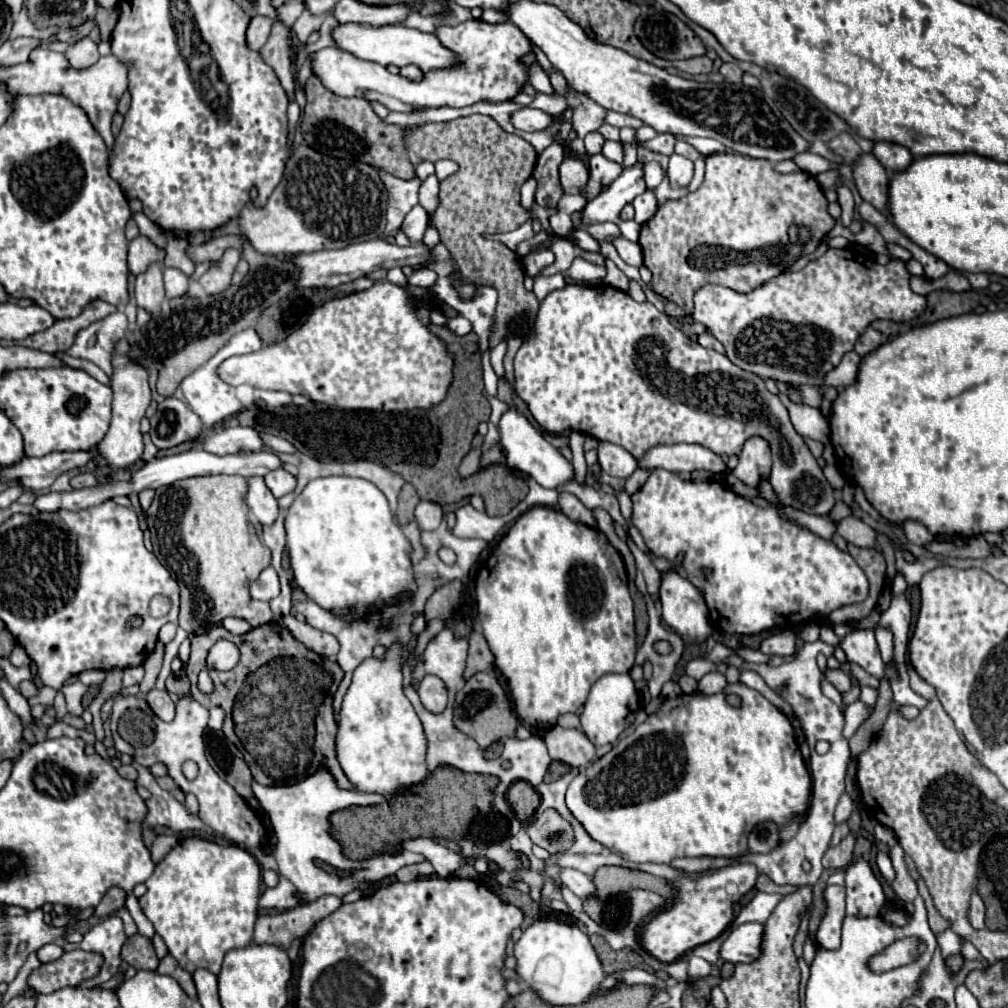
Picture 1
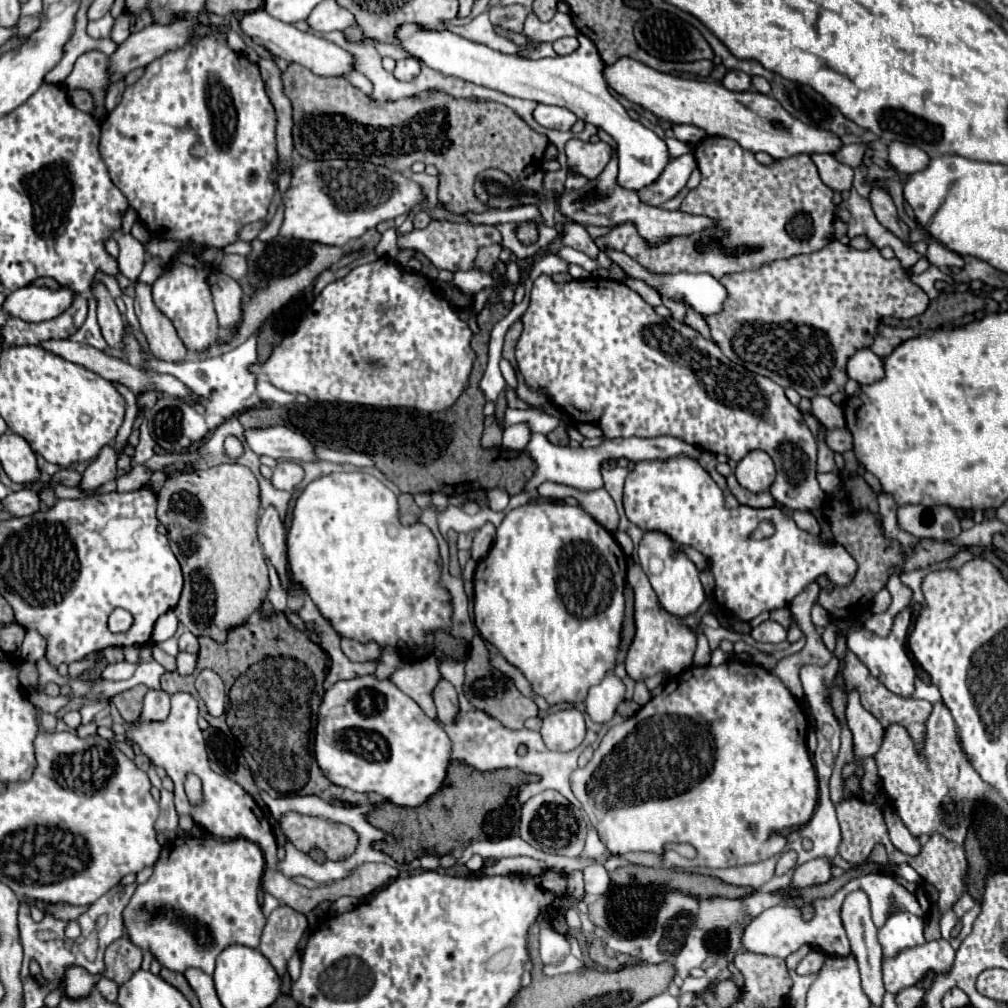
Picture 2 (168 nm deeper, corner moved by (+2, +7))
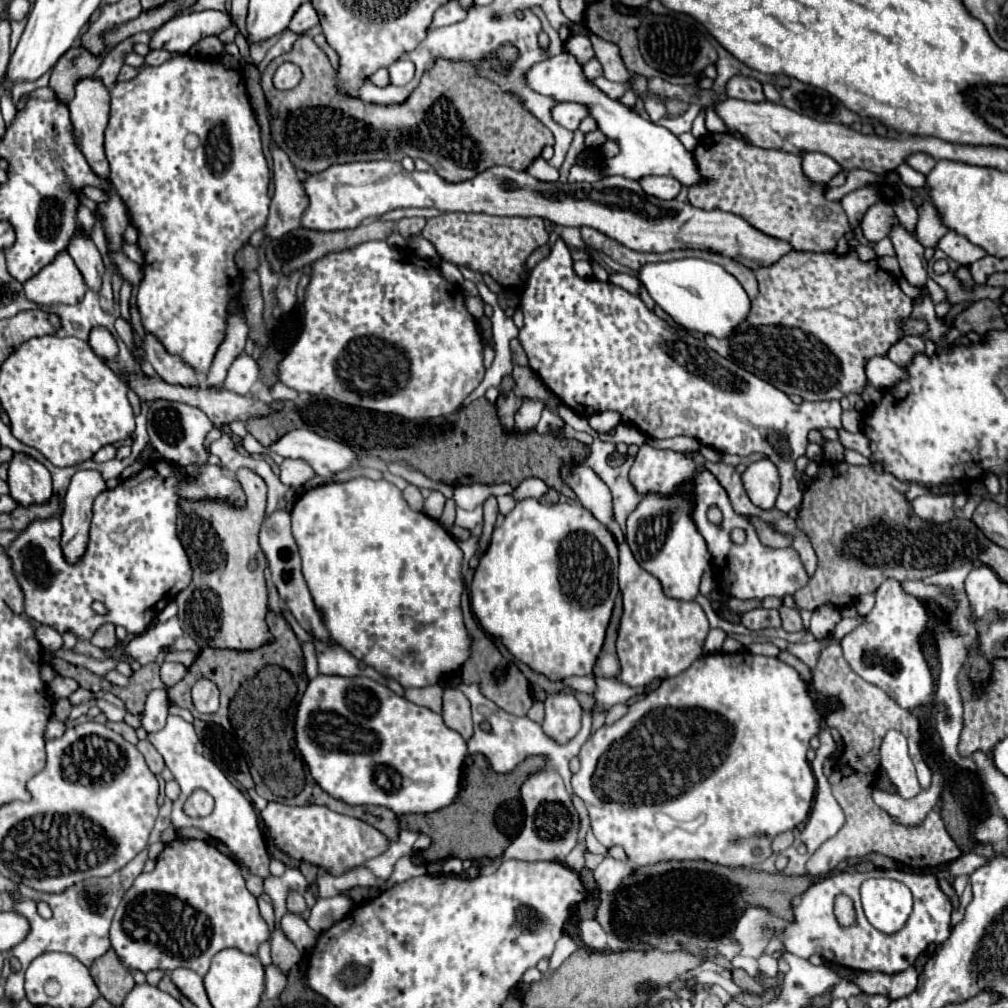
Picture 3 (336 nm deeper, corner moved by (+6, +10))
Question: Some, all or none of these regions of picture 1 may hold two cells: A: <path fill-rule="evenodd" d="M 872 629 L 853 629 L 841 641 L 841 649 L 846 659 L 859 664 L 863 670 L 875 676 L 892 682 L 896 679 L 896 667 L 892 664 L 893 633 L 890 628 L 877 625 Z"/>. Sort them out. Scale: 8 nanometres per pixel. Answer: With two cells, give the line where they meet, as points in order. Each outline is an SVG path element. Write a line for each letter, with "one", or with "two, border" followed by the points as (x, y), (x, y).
A: two, border (874, 630), (874, 638), (880, 656), (890, 663)

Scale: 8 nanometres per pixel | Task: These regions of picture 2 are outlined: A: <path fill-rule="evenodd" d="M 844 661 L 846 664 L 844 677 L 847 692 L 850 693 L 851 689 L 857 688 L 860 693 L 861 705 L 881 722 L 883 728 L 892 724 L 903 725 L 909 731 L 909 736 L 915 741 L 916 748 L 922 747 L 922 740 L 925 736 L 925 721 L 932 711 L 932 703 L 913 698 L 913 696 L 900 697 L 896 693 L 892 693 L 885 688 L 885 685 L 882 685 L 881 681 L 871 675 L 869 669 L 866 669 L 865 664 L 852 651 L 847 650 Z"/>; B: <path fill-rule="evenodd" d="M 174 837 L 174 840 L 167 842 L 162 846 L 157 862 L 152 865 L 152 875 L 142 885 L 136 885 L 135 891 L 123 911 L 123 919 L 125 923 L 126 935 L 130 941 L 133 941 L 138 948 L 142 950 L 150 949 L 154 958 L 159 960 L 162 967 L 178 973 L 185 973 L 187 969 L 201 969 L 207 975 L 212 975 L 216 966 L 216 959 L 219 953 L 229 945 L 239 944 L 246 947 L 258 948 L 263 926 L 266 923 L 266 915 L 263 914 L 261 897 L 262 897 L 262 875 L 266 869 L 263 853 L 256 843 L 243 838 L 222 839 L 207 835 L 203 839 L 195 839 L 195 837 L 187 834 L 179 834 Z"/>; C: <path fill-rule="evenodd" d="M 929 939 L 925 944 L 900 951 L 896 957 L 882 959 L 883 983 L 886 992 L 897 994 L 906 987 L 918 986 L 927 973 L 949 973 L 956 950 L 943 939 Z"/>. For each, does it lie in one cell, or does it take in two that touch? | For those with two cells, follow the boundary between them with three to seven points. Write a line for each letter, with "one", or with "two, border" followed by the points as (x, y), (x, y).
A: one
B: one
C: one

